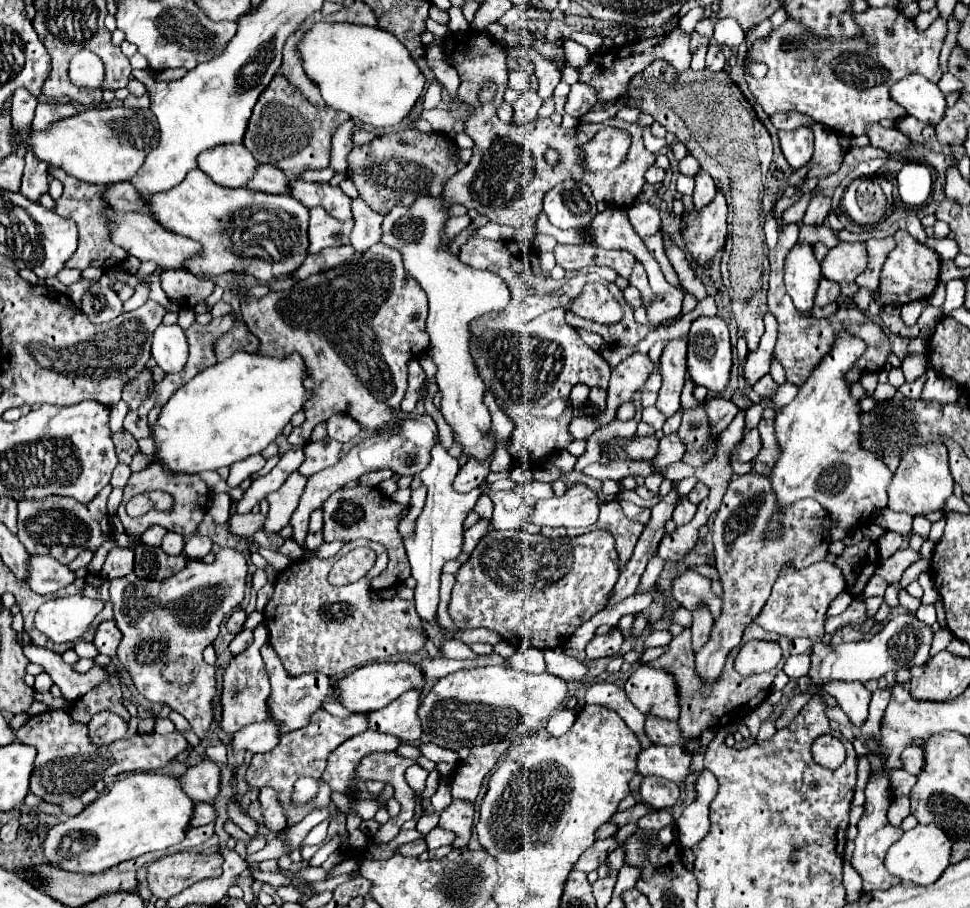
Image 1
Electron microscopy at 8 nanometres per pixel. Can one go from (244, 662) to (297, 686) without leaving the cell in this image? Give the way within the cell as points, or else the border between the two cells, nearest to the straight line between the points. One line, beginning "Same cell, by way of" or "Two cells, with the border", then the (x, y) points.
Two cells, with the border (268, 642), (266, 642), (261, 647), (260, 650), (265, 664), (265, 669), (271, 684), (271, 694), (267, 699), (268, 720)

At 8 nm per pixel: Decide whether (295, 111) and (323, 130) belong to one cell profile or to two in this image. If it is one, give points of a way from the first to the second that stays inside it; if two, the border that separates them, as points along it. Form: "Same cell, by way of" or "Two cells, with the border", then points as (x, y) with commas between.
Same cell, by way of (307, 128)

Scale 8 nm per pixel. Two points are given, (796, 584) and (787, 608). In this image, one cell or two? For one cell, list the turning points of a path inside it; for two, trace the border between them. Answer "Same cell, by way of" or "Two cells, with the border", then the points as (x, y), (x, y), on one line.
Same cell, by way of (796, 601)

